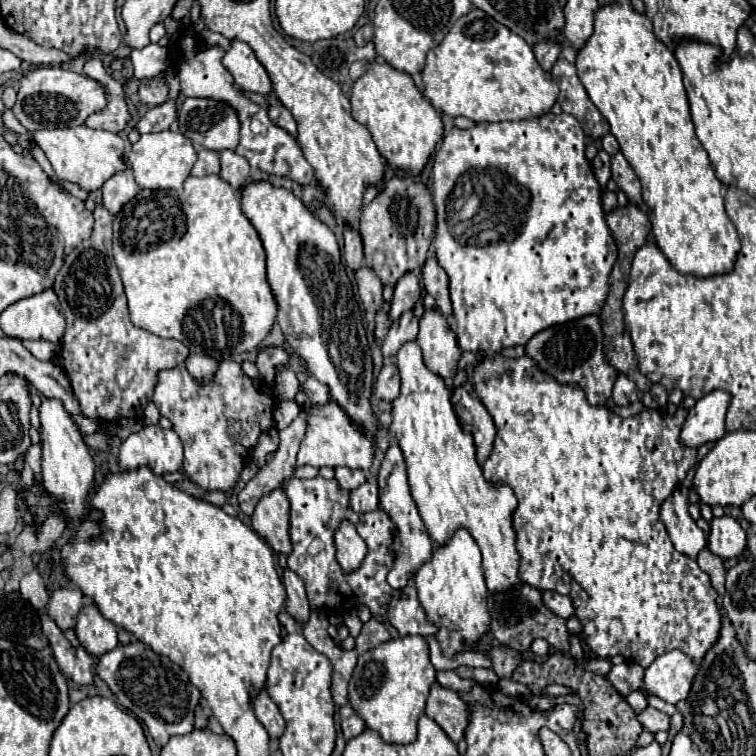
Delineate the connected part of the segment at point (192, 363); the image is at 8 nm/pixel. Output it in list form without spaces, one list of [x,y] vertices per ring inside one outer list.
[[[190,354],[184,364],[186,364],[188,372],[192,372],[192,376],[196,376],[196,380],[208,380],[208,376],[212,376],[212,372],[216,372],[218,362],[212,360],[210,356]]]

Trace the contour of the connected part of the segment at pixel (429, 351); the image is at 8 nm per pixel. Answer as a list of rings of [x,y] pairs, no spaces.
[[[426,310],[420,320],[418,344],[424,354],[424,364],[440,378],[452,378],[460,360],[456,334],[450,330],[446,318],[438,310]]]

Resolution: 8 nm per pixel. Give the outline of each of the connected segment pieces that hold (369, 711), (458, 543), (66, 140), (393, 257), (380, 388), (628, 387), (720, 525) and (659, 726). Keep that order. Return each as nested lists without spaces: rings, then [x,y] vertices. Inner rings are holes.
[[[422,636],[390,638],[388,642],[358,656],[350,680],[350,704],[386,742],[410,744],[416,738],[416,722],[424,712],[436,670],[430,664],[428,642]]]
[[[458,528],[454,536],[444,544],[432,550],[432,558],[424,562],[416,574],[418,600],[426,610],[428,618],[440,628],[436,640],[442,646],[444,656],[452,658],[456,652],[470,650],[472,644],[480,640],[480,636],[488,630],[488,608],[486,608],[486,582],[480,562],[480,548],[472,534],[466,528]],[[466,640],[466,644],[462,644]]]
[[[82,124],[82,126],[74,126],[74,128],[52,128],[52,130],[42,128],[36,132],[30,132],[30,138],[44,150],[42,152],[38,146],[32,144],[32,156],[42,166],[42,170],[52,180],[56,180],[64,190],[68,190],[70,194],[74,194],[80,200],[86,200],[88,192],[98,190],[114,172],[126,168],[126,164],[122,160],[122,156],[126,154],[126,142],[124,142],[124,138],[120,138],[114,132],[94,130],[94,128],[88,128]],[[66,180],[70,180],[70,182],[66,182]],[[72,182],[76,182],[76,184],[72,184]]]
[[[392,176],[382,192],[362,208],[360,234],[364,240],[364,264],[370,266],[382,284],[396,284],[406,272],[422,268],[428,246],[436,232],[436,206],[432,192],[414,176]]]
[[[386,364],[386,366],[380,370],[380,374],[378,374],[376,382],[374,382],[374,394],[376,394],[376,398],[380,398],[380,400],[392,402],[392,400],[398,396],[398,392],[400,392],[398,368],[396,368],[396,364]]]
[[[620,374],[614,384],[614,390],[612,390],[612,402],[616,406],[628,406],[636,400],[640,400],[640,392],[638,392],[636,384],[628,376]]]
[[[722,516],[710,520],[708,550],[712,554],[720,556],[722,560],[728,560],[742,554],[744,548],[746,548],[746,532],[734,518]]]
[[[646,706],[642,712],[638,712],[638,720],[652,734],[656,734],[660,730],[668,730],[668,726],[670,726],[670,716],[656,708],[650,708],[650,706]]]

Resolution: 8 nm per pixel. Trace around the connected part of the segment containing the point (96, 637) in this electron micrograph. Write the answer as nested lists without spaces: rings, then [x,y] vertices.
[[[86,604],[80,610],[74,632],[80,640],[80,646],[96,658],[118,646],[116,626],[110,620],[106,620],[94,604]]]

